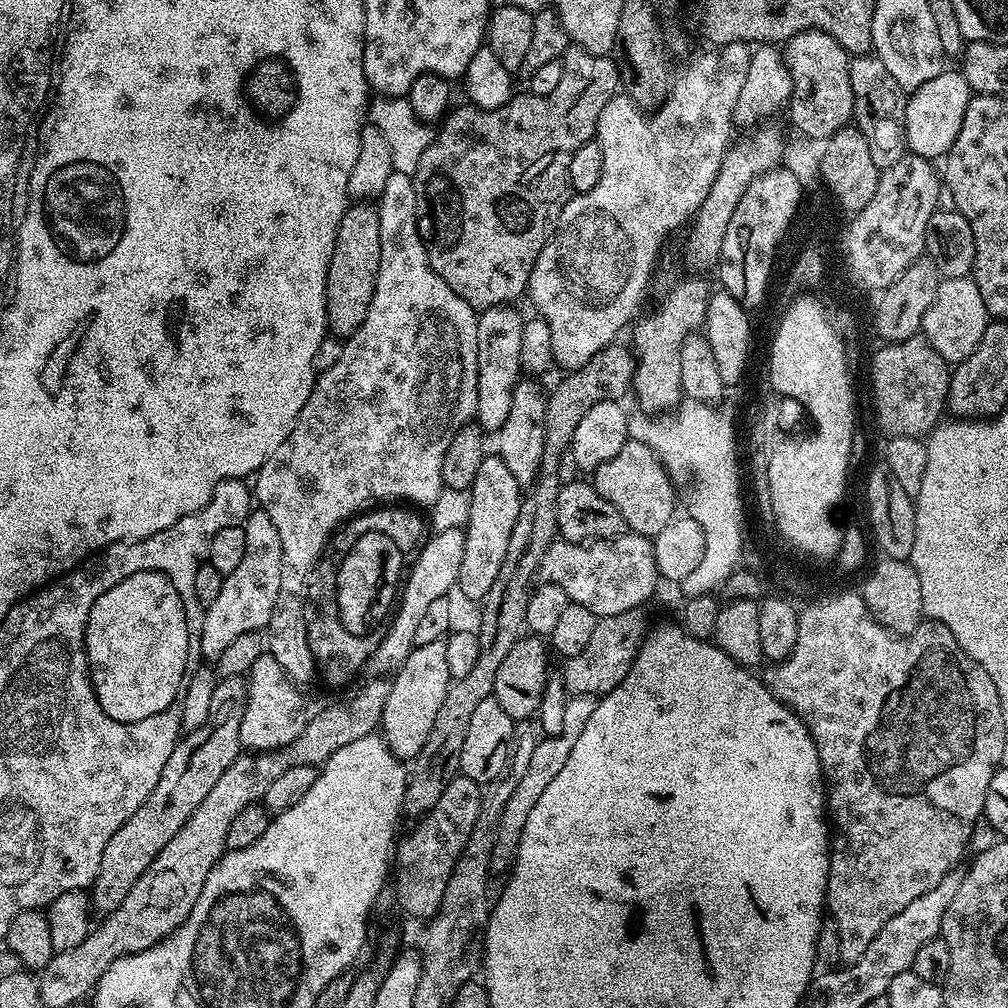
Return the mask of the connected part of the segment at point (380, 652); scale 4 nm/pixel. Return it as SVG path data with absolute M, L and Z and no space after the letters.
M464 528L448 529L442 530L441 532L436 532L433 535L433 540L431 538L425 539L423 541L422 547L415 553L414 559L416 561L411 561L410 571L407 573L406 579L402 584L402 591L398 596L398 603L394 608L394 615L391 617L390 623L387 625L385 637L382 638L381 645L378 646L377 650L371 656L371 667L376 667L377 673L384 674L384 671L389 668L389 670L395 670L400 667L401 664L406 662L406 658L412 653L414 647L414 633L418 627L418 622L424 617L425 611L432 605L437 598L442 598L443 596L448 596L449 593L457 587L456 579L460 573L460 567L462 566L462 550L464 549Z

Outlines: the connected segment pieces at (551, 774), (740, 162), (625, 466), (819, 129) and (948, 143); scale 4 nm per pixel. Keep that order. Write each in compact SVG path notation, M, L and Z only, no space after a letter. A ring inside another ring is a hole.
M569 696L563 713L562 732L557 736L545 735L537 739L534 755L530 758L526 774L522 774L522 782L518 782L514 794L510 794L510 798L506 801L506 810L502 810L502 822L498 826L494 854L490 854L490 866L493 873L507 873L511 869L512 863L516 860L518 842L522 838L522 826L526 826L526 818L530 818L530 810L534 810L534 802L542 798L546 786L550 786L550 782L554 782L555 776L561 772L562 766L566 766L566 758L570 758L570 750L574 750L574 742L578 742L590 714L594 714L597 703L595 696Z
M768 122L757 127L752 140L733 139L722 158L722 166L718 170L718 178L714 178L714 186L710 186L710 194L702 202L690 221L692 229L684 240L684 264L692 274L708 274L720 263L722 254L722 238L726 238L726 226L730 226L730 218L742 202L742 194L746 194L746 186L754 182L763 172L769 172L782 161L786 135L778 125Z
M629 438L610 462L602 462L594 470L594 483L598 494L618 509L625 525L638 535L655 538L677 515L673 477L657 458L656 451L637 440Z
M817 28L798 32L783 41L782 51L792 79L792 99L786 113L801 136L828 141L840 128L849 127L853 119L854 90L850 90L850 54L830 34Z
M945 70L938 74L938 78L930 78L930 82L922 82L922 86L911 89L906 106L908 152L933 162L947 156L958 138L958 130L962 130L962 118L966 118L966 106L973 95L960 70Z

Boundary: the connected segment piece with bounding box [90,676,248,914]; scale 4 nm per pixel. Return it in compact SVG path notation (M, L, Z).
M244 676L221 679L214 690L214 698L210 698L210 714L202 726L193 732L181 735L176 741L170 758L166 758L166 767L158 778L158 786L150 790L150 798L118 826L114 838L106 842L106 850L102 850L102 863L98 865L98 874L90 889L90 899L97 913L113 912L130 894L130 886L142 878L146 866L162 854L162 846L178 834L182 826L202 806L202 798L210 794L210 789L222 778L223 772L242 754L240 747L240 727L246 714L246 698L248 686Z

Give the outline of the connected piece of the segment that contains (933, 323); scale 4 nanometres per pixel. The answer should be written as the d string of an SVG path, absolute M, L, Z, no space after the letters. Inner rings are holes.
M963 276L953 280L941 279L938 294L924 315L922 335L930 342L938 354L949 362L959 362L967 358L982 342L990 317L986 310L986 302L982 302L982 294L978 294L975 280Z

